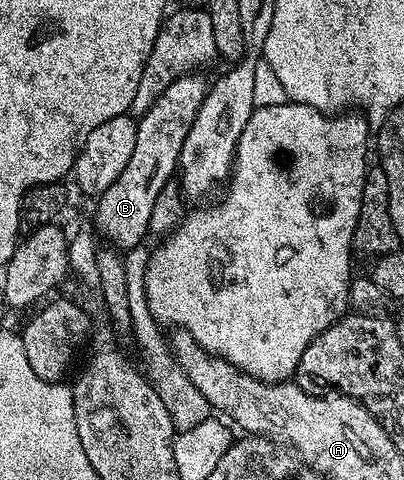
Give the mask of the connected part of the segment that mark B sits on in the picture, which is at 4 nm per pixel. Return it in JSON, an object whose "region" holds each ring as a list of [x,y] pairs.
{"region":[[[201,73],[184,74],[181,78],[168,84],[164,92],[151,104],[146,112],[137,119],[136,126],[136,148],[133,149],[132,156],[128,159],[128,164],[117,176],[116,180],[103,194],[97,195],[98,207],[93,207],[93,223],[97,233],[107,238],[111,247],[125,252],[134,246],[143,245],[150,234],[149,217],[152,216],[152,204],[156,201],[164,184],[175,177],[179,169],[179,158],[184,145],[185,137],[188,136],[189,129],[192,128],[193,120],[203,104],[208,89],[207,79],[201,78]]]}

